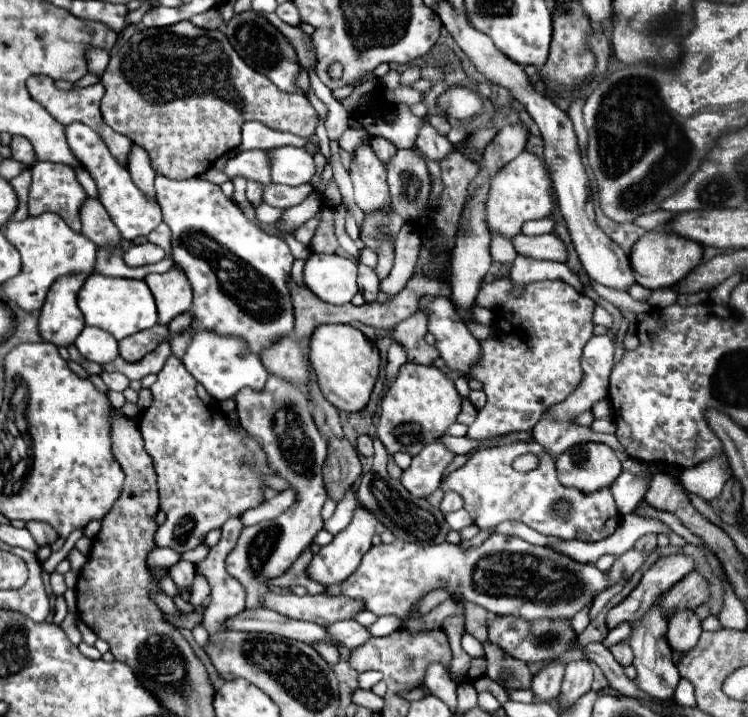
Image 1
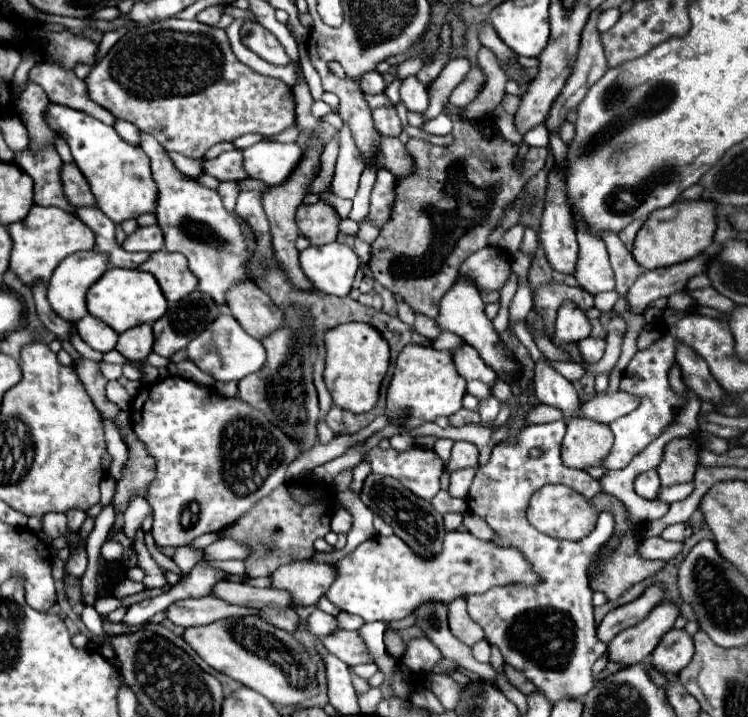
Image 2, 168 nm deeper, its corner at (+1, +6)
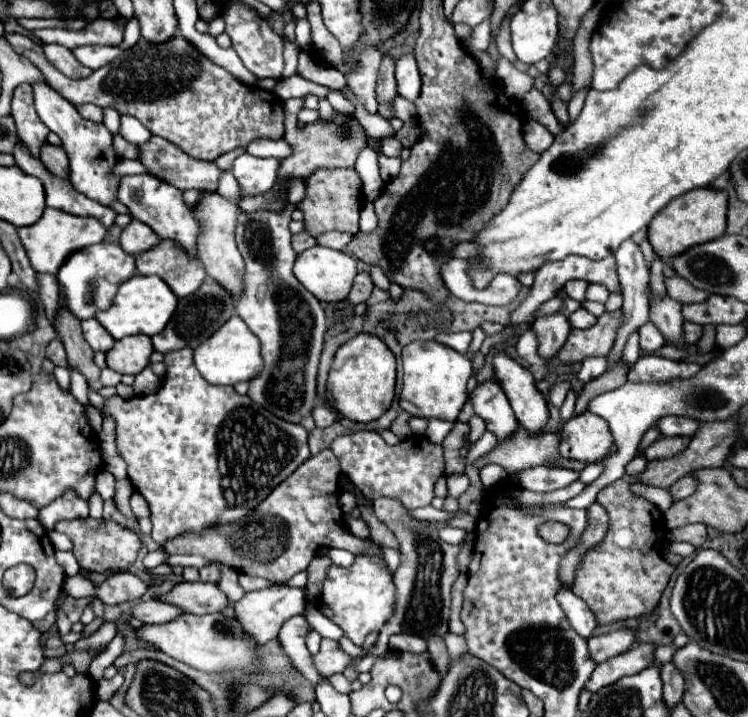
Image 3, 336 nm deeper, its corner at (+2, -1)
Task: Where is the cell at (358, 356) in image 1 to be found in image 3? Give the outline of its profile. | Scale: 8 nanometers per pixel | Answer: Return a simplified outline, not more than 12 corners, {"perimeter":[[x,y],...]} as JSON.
{"perimeter":[[359,333],[335,353],[327,399],[357,423],[395,397],[395,355]]}

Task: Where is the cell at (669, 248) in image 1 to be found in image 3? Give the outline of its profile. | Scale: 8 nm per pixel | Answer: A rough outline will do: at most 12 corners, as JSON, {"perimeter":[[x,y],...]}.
{"perimeter":[[701,187],[651,219],[649,241],[669,259],[721,237],[727,193]]}

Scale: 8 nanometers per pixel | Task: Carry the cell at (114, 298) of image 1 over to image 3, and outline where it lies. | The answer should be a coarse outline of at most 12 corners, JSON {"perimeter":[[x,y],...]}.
{"perimeter":[[135,275],[95,317],[123,339],[165,329],[177,295],[161,277]]}

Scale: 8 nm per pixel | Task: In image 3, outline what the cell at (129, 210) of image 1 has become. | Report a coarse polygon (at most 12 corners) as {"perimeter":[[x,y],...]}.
{"perimeter":[[33,83],[39,119],[61,137],[69,181],[111,205],[117,155],[87,121],[47,83]]}

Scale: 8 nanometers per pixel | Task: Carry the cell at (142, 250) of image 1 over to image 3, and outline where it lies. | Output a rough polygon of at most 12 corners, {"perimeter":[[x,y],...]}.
{"perimeter":[[133,219],[121,231],[121,247],[139,255],[159,237]]}

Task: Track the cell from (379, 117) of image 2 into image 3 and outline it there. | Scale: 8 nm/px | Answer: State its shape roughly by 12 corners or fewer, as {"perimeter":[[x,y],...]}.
{"perimeter":[[383,55],[375,91],[379,115],[391,119],[397,93],[395,61]]}

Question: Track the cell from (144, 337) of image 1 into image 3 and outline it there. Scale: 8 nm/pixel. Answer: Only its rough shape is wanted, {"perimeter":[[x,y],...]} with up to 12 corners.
{"perimeter":[[147,335],[115,341],[107,367],[137,375],[147,367],[153,345]]}

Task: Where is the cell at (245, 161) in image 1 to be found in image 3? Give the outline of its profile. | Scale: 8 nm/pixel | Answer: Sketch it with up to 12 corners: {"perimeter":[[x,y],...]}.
{"perimeter":[[151,135],[139,145],[147,173],[177,187],[215,191],[221,169]]}

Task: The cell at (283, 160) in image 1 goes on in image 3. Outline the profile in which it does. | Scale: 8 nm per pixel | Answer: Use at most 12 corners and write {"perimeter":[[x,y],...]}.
{"perimeter":[[237,157],[233,175],[245,197],[275,185],[279,159]]}

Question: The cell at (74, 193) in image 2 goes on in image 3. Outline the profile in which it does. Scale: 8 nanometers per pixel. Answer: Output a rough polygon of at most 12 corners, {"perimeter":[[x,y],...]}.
{"perimeter":[[43,143],[39,157],[51,175],[67,179],[63,147]]}

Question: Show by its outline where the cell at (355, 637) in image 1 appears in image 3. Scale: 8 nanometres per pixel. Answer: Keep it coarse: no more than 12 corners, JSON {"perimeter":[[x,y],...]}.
{"perimeter":[[295,615],[277,641],[299,673],[316,686],[321,676],[305,647],[309,623]]}

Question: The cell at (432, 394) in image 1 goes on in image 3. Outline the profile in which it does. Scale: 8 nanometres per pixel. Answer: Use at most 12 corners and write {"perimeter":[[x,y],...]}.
{"perimeter":[[439,341],[403,347],[401,407],[457,421],[471,361]]}

